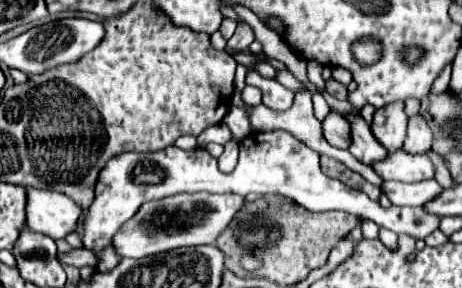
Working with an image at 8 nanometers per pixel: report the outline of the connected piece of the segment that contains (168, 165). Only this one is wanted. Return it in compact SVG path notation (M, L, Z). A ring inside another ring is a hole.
M286 131L254 133L239 144L239 159L234 171L224 175L218 171L217 159L206 149L184 151L170 145L154 153L126 151L110 159L98 177L94 201L84 217L84 247L94 249L100 257L100 271L108 271L118 265L120 257L110 247L110 239L118 227L128 221L142 203L152 199L162 199L174 193L234 193L240 197L252 195L282 195L302 205L308 211L344 211L350 215L360 215L362 219L372 219L378 225L392 229L394 233L408 233L416 239L424 239L434 229L438 229L440 219L436 215L426 215L422 207L390 207L382 209L380 203L370 201L362 191L344 185L338 179L330 179L320 171L320 155L294 139Z

